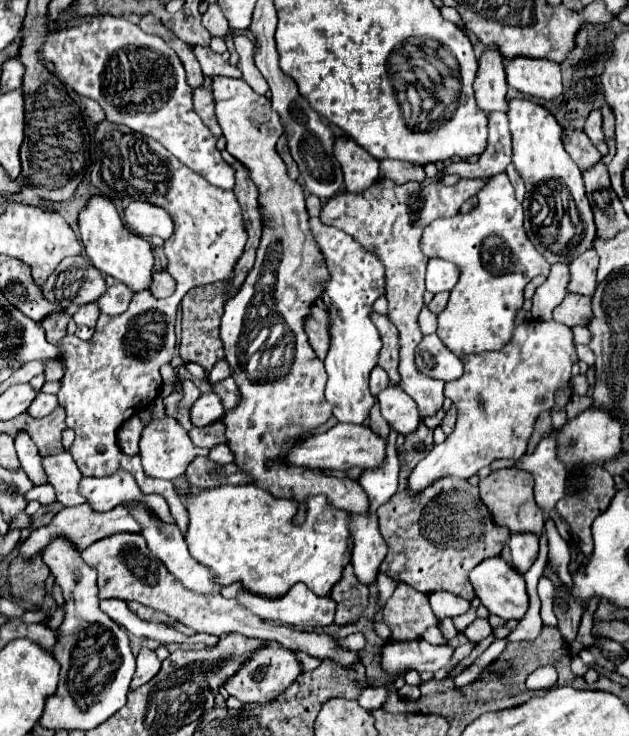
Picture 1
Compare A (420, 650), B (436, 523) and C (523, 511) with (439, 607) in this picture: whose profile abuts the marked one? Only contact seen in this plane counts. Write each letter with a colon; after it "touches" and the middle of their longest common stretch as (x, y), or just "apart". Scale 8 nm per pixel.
A: apart
B: touches (450, 592)
C: apart

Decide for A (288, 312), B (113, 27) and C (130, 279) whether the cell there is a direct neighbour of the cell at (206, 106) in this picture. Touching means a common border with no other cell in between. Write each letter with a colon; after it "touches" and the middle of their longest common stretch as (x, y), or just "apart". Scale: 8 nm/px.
A: touches (214, 113)
B: touches (200, 117)
C: apart

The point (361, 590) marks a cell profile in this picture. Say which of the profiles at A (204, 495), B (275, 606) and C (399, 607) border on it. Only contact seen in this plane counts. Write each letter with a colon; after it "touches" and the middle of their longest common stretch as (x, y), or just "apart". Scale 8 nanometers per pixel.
A: touches (339, 578)
B: touches (336, 607)
C: apart

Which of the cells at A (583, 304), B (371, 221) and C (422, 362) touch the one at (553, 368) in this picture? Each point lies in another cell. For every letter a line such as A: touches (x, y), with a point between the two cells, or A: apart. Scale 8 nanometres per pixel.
A: touches (561, 322)
B: touches (443, 389)
C: touches (461, 374)

